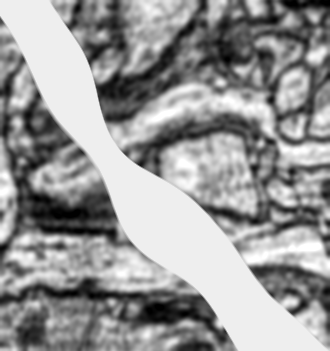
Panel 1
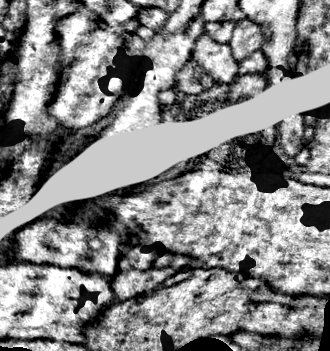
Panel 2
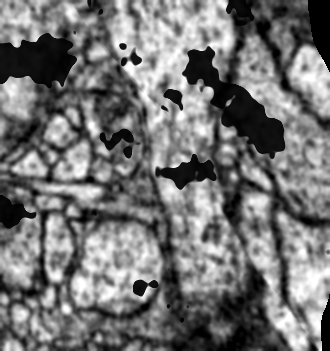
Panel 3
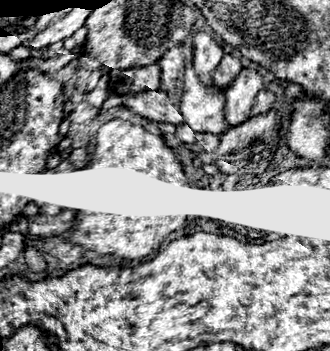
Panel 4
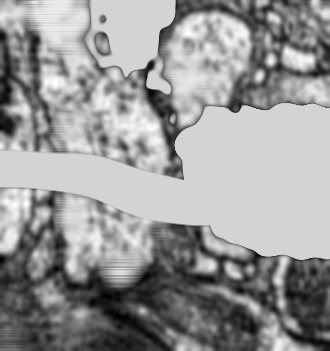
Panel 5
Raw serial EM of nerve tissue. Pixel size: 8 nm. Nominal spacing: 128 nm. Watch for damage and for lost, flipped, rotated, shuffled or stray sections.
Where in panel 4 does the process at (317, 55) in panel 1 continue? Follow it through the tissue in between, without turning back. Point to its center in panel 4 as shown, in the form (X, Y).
(264, 101)

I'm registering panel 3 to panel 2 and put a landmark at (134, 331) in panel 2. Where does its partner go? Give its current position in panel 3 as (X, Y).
(295, 147)

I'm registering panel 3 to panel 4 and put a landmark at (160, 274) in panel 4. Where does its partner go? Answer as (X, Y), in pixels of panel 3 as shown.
(179, 240)

